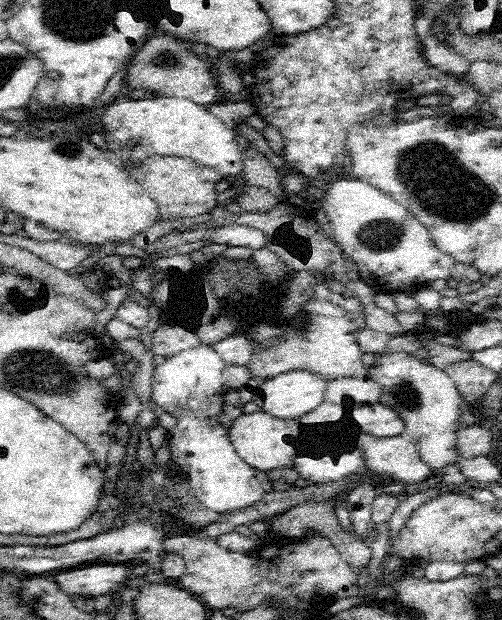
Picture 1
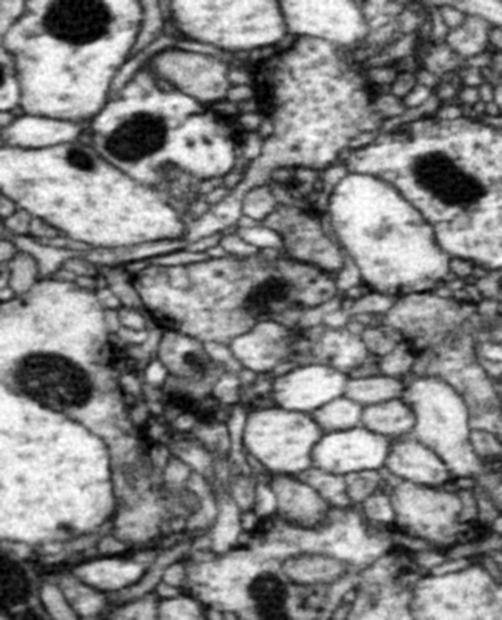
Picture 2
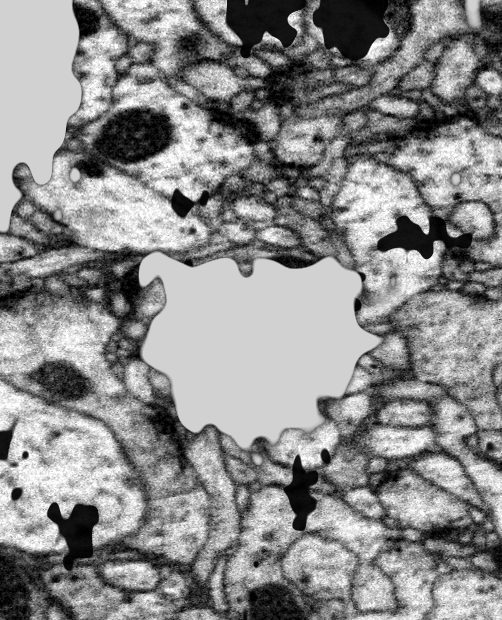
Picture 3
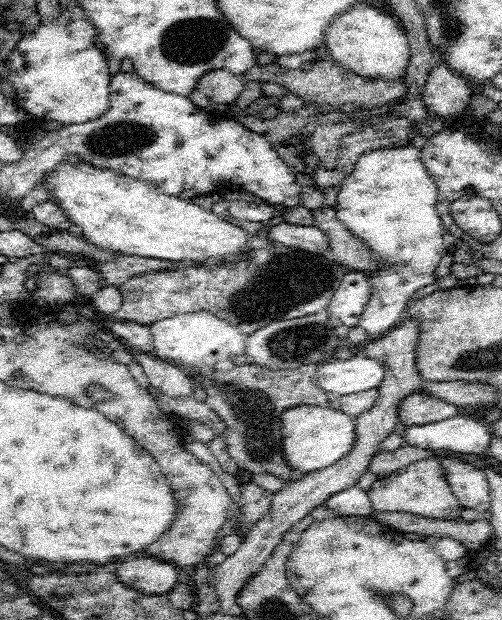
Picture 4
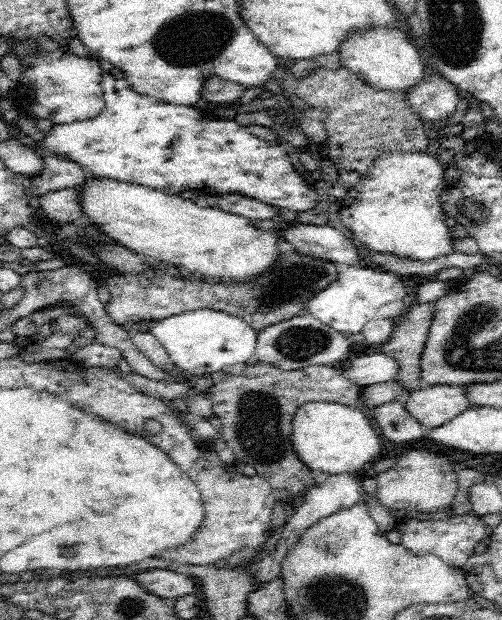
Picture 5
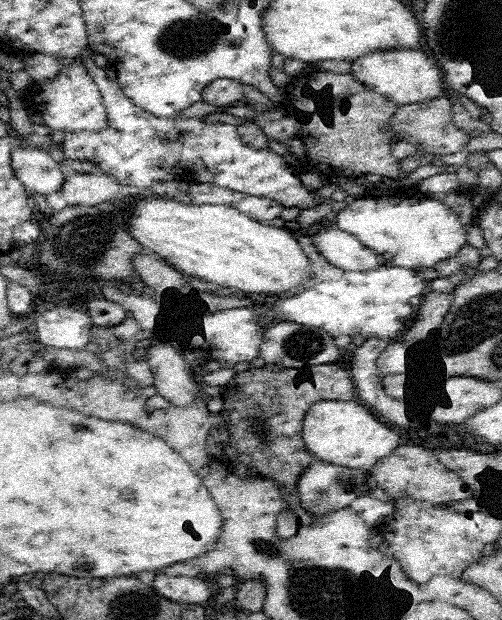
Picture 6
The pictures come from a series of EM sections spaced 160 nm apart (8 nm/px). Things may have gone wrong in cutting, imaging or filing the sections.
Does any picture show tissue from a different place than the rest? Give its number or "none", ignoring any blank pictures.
none

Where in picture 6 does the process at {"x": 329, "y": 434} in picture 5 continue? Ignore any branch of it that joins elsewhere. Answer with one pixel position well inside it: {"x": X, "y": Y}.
{"x": 341, "y": 433}

